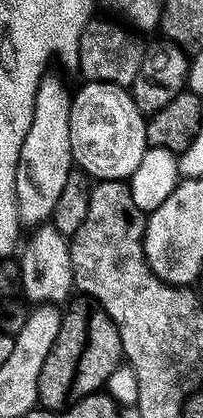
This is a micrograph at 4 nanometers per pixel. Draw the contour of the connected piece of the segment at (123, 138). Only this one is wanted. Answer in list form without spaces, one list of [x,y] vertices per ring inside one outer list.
[[[86,82],[82,84],[82,88],[73,93],[70,102],[69,110],[69,140],[72,145],[72,154],[75,165],[84,173],[87,177],[94,179],[95,181],[123,181],[129,179],[134,174],[136,168],[139,167],[140,161],[142,161],[144,152],[147,150],[149,142],[147,140],[147,119],[144,114],[136,108],[133,95],[125,88],[118,85],[108,84],[107,82]]]

